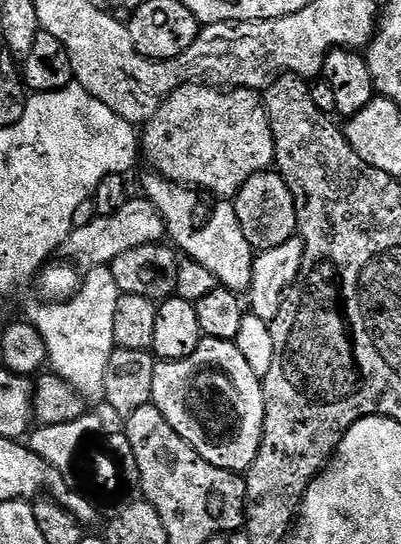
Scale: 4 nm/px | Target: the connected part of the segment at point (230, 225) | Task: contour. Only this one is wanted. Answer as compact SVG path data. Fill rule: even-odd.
M149 174L142 179L141 194L162 214L169 242L185 258L200 261L204 269L209 269L217 277L221 286L229 291L249 292L256 252L248 245L248 237L244 237L244 229L240 229L240 221L236 221L233 202L214 201L209 207L197 190L173 183L163 175Z

